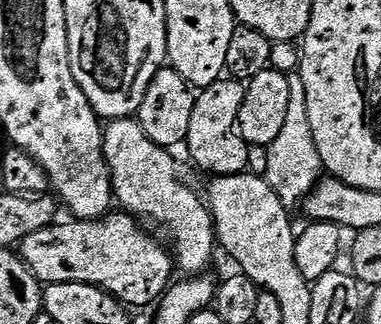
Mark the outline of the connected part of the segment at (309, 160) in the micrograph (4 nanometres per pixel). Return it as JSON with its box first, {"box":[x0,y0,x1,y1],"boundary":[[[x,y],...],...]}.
{"box":[264,72,323,209],"boundary":[[[298,72],[287,75],[290,85],[290,103],[286,112],[286,124],[278,138],[267,145],[268,167],[264,174],[267,184],[278,195],[279,201],[289,208],[295,209],[303,203],[305,197],[315,188],[323,173],[321,156],[313,140],[313,130],[306,109],[306,90]]]}

